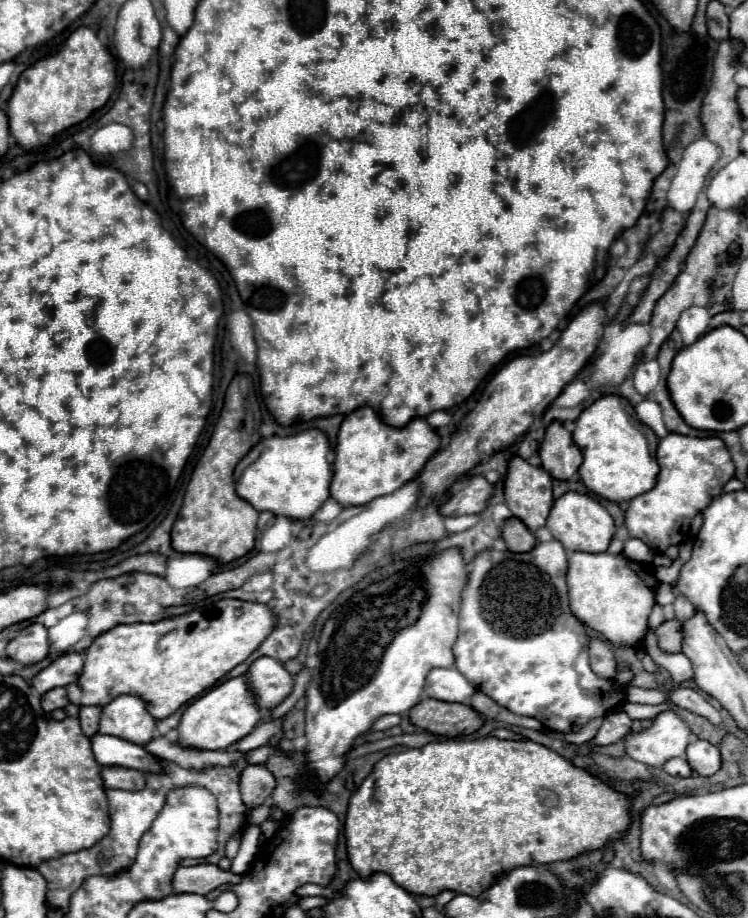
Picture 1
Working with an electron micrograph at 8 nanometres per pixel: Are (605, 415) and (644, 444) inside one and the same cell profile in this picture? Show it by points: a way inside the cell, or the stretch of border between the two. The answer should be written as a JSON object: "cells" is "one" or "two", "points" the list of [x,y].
{"cells":"one","points":[[600,424],[635,443]]}

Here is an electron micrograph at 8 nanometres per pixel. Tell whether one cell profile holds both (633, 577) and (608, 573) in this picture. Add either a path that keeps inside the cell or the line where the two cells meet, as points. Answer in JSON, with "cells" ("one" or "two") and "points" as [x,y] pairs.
{"cells":"one","points":[[616,583]]}

